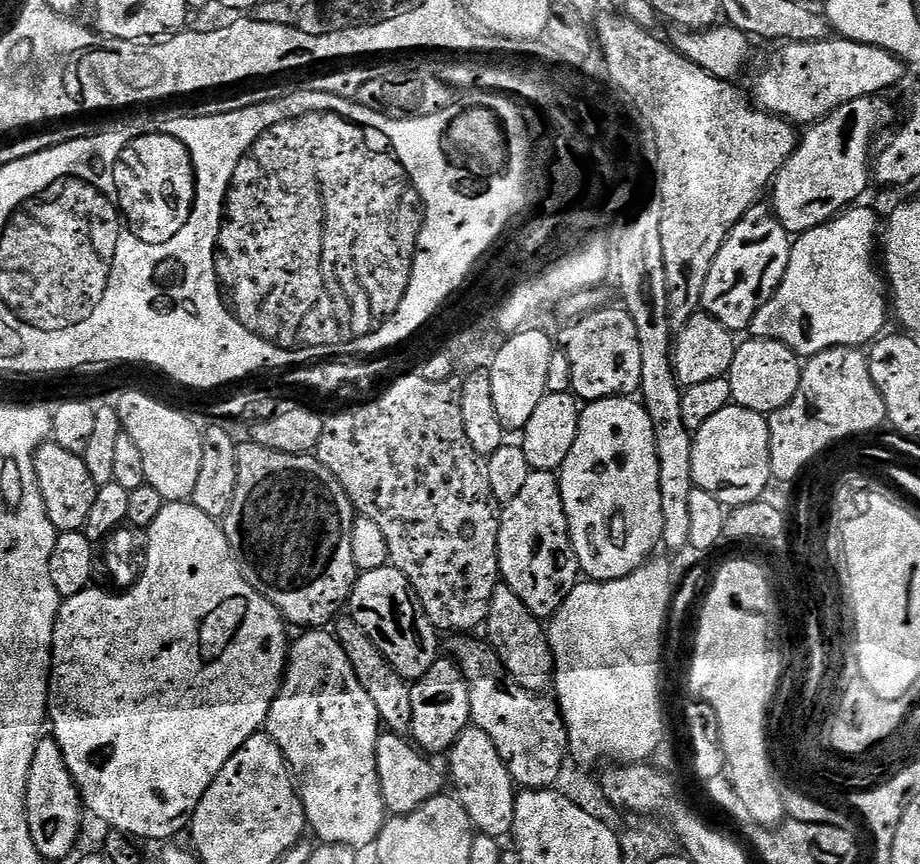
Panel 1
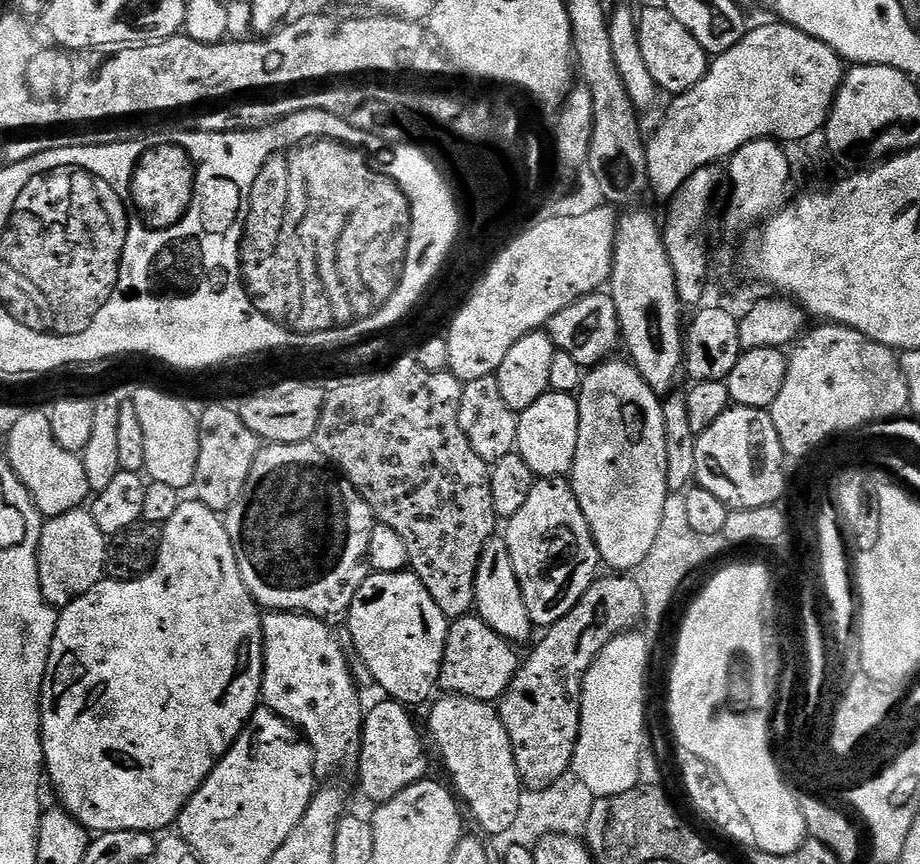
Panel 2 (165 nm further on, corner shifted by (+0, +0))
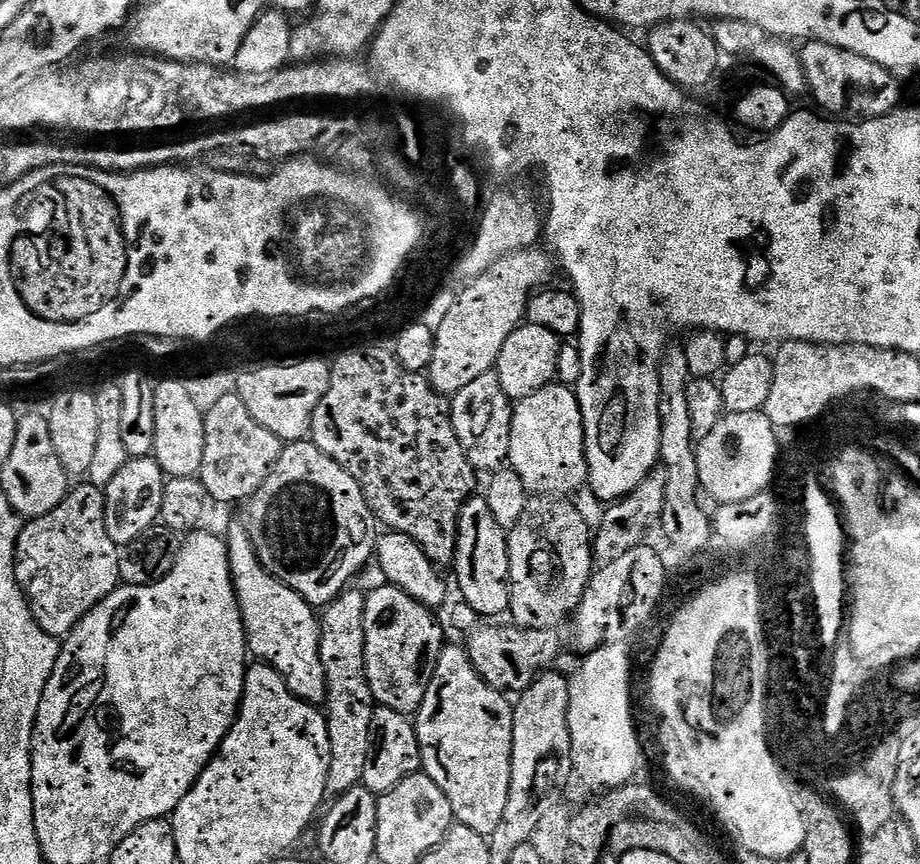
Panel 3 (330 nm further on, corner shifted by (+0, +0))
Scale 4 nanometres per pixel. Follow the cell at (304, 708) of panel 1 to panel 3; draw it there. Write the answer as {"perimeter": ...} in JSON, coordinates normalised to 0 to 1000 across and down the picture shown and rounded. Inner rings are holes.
{"perimeter":[[[264,605],[252,606],[246,615],[248,631],[248,649],[252,661],[252,677],[259,692],[261,709],[265,716],[265,733],[270,740],[270,753],[279,765],[291,769],[313,791],[313,796],[321,806],[327,806],[337,815],[345,817],[353,814],[357,795],[354,794],[354,775],[350,771],[348,760],[348,718],[345,705],[335,699],[328,688],[315,683],[302,669],[298,669],[285,655],[280,641],[274,631],[274,620]]]}

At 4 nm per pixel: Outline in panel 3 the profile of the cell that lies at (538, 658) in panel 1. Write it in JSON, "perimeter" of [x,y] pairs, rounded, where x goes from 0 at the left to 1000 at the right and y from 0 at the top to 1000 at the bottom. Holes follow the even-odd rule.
{"perimeter":[[[514,573],[512,579],[504,582],[504,589],[500,593],[500,612],[496,624],[496,671],[500,675],[499,688],[502,694],[515,704],[522,715],[528,713],[543,713],[553,707],[557,697],[557,677],[552,670],[554,664],[554,641],[552,640],[552,616],[537,604],[537,595],[533,593],[533,586],[526,580],[525,573]]]}

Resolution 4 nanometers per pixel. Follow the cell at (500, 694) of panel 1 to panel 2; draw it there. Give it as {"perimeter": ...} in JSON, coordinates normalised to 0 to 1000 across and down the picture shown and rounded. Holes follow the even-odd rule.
{"perimeter":[[[643,676],[639,685],[607,721],[590,733],[591,742],[566,767],[557,792],[541,810],[541,823],[559,868],[559,882],[565,892],[571,913],[589,916],[620,894],[630,848],[630,809],[635,786],[641,771],[652,758],[653,750],[667,740],[665,731],[652,731],[652,727],[665,727],[665,708],[670,699],[661,694],[670,690],[665,676],[657,685],[648,685]]]}

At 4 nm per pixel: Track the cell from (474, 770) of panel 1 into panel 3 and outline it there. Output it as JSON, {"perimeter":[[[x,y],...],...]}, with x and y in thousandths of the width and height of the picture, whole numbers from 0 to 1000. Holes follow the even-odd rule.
{"perimeter":[[[488,744],[478,753],[478,760],[474,764],[474,773],[470,777],[470,788],[463,799],[463,808],[459,813],[455,824],[451,825],[450,837],[452,839],[452,848],[454,850],[454,859],[457,860],[457,883],[459,885],[460,897],[466,898],[471,905],[480,914],[480,919],[485,919],[485,924],[489,924],[489,933],[491,934],[491,943],[495,953],[511,956],[511,961],[515,961],[520,965],[524,965],[528,970],[534,970],[537,961],[541,957],[541,950],[546,947],[546,942],[550,939],[550,924],[554,919],[554,887],[557,885],[557,821],[558,811],[547,800],[535,796],[522,782],[520,775],[514,771],[509,759],[508,749]]]}

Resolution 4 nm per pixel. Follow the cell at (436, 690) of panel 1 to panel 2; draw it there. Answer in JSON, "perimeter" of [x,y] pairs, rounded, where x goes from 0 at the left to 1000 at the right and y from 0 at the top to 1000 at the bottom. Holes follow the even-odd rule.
{"perimeter":[[[517,711],[497,714],[487,726],[485,752],[482,753],[477,797],[486,804],[513,807],[517,811],[538,814],[557,792],[566,770],[562,750],[528,725]]]}

